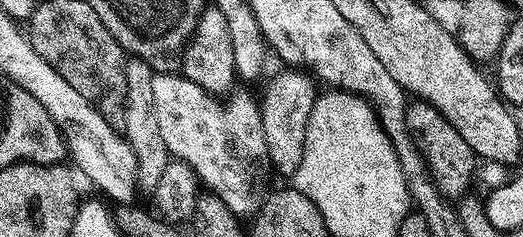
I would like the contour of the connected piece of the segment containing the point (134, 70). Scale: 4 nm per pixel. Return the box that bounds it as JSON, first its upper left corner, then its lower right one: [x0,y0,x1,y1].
[124,57,172,196]

